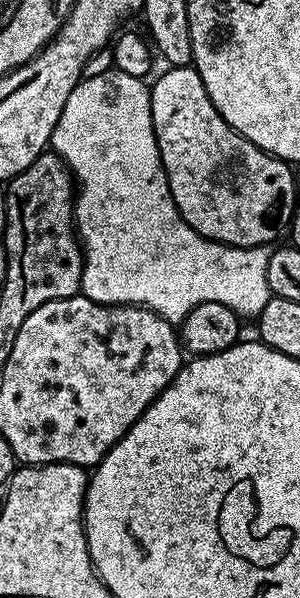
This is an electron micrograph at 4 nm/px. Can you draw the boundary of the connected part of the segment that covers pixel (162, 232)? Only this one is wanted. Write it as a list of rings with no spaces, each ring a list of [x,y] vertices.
[[[113,66],[105,73],[84,75],[79,84],[73,86],[73,92],[65,101],[65,110],[61,110],[61,118],[57,118],[57,126],[53,126],[49,148],[67,165],[74,183],[77,185],[73,201],[73,223],[77,239],[83,249],[83,277],[79,283],[82,295],[98,304],[130,304],[148,308],[150,312],[164,316],[172,326],[182,325],[183,319],[194,308],[205,302],[221,302],[221,306],[229,306],[229,310],[233,310],[240,318],[247,318],[247,316],[257,318],[266,303],[271,300],[272,295],[268,286],[268,264],[272,251],[268,247],[259,245],[253,248],[234,248],[231,244],[222,244],[216,240],[205,238],[197,230],[193,230],[187,225],[185,218],[181,218],[181,214],[173,202],[173,194],[169,190],[169,182],[161,162],[151,117],[151,90],[146,79],[133,78],[133,74],[125,74]]]

